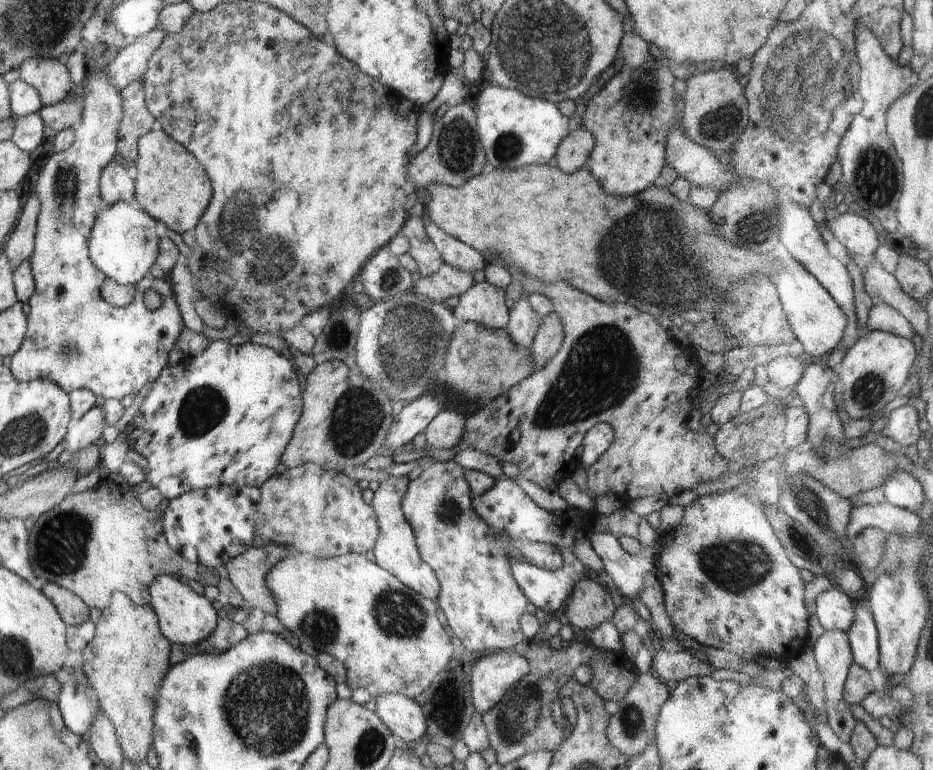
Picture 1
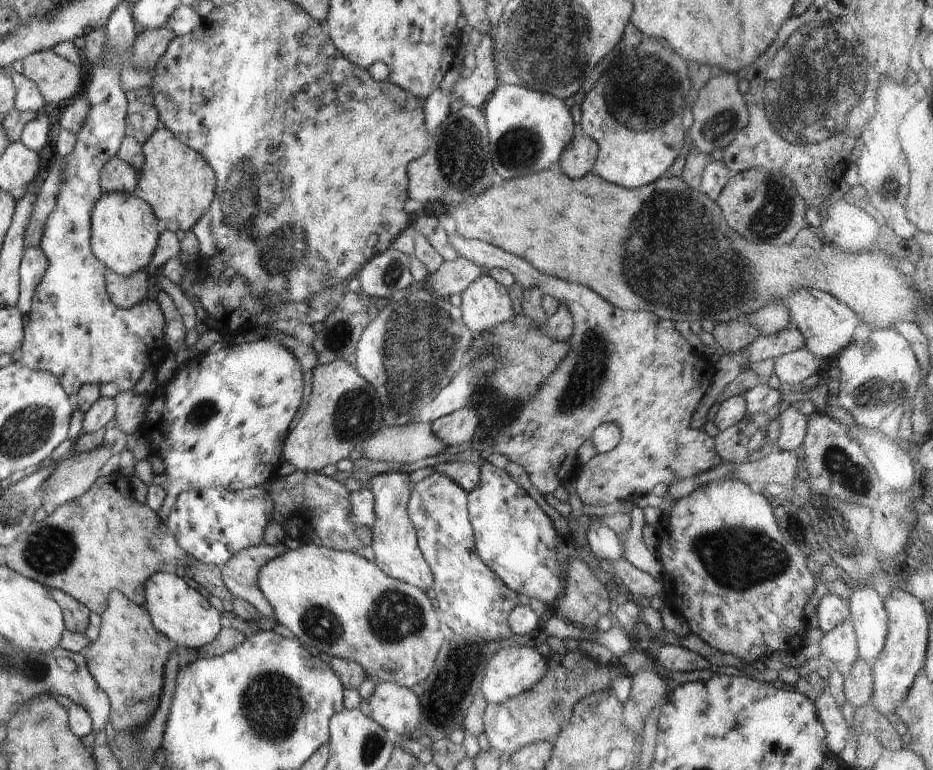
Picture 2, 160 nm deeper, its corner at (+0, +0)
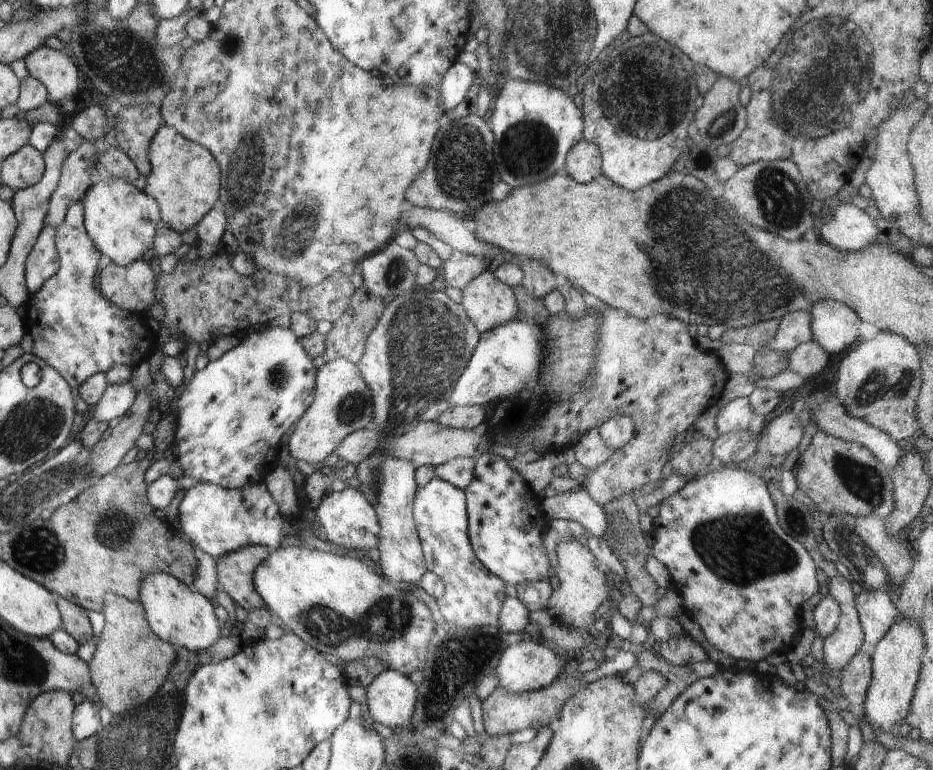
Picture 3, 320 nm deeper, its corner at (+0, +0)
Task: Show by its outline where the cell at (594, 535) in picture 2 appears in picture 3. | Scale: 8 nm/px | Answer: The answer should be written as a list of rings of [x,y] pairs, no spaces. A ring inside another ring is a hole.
[[[583,486],[572,491],[555,493],[552,497],[544,497],[540,499],[540,505],[548,520],[575,520],[587,530],[587,534],[603,538],[607,523],[605,512]]]

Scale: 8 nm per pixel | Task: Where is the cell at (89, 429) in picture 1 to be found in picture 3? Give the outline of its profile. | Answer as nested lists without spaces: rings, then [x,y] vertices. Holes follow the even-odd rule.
[[[131,378],[125,382],[107,385],[100,400],[90,409],[95,419],[108,423],[112,418],[127,414],[138,394],[130,380]]]

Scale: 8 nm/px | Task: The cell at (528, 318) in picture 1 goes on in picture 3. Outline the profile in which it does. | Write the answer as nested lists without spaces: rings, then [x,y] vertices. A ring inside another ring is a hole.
[[[520,258],[519,263],[524,274],[522,286],[531,297],[542,299],[559,285],[560,278],[557,274],[548,270],[548,266],[540,264],[538,260]]]

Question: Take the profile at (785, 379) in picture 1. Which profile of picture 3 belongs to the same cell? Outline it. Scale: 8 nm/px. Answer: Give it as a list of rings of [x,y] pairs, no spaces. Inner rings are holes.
[[[812,339],[800,344],[790,352],[788,369],[805,376],[809,380],[826,368],[829,358],[829,352],[826,352],[821,344]]]

